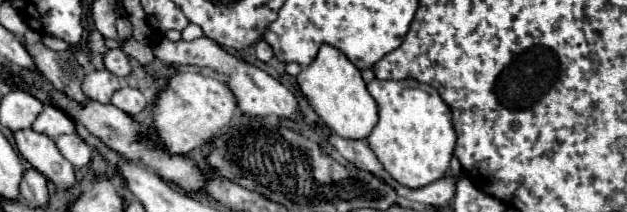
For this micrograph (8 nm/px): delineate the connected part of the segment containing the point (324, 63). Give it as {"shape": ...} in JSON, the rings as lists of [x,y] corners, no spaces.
{"shape":[[[322,44],[316,60],[298,74],[298,86],[322,122],[342,138],[366,140],[378,122],[376,102],[368,94],[360,70],[336,48]]]}

